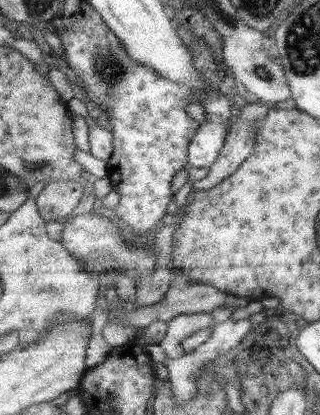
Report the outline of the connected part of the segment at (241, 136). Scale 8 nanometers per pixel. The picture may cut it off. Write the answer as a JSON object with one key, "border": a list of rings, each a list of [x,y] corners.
{"border":[[[254,102],[241,103],[238,119],[231,125],[225,137],[225,144],[218,152],[217,160],[209,167],[206,177],[194,181],[193,190],[207,190],[232,175],[239,165],[252,155],[255,146],[253,123],[267,116],[268,105]]]}

